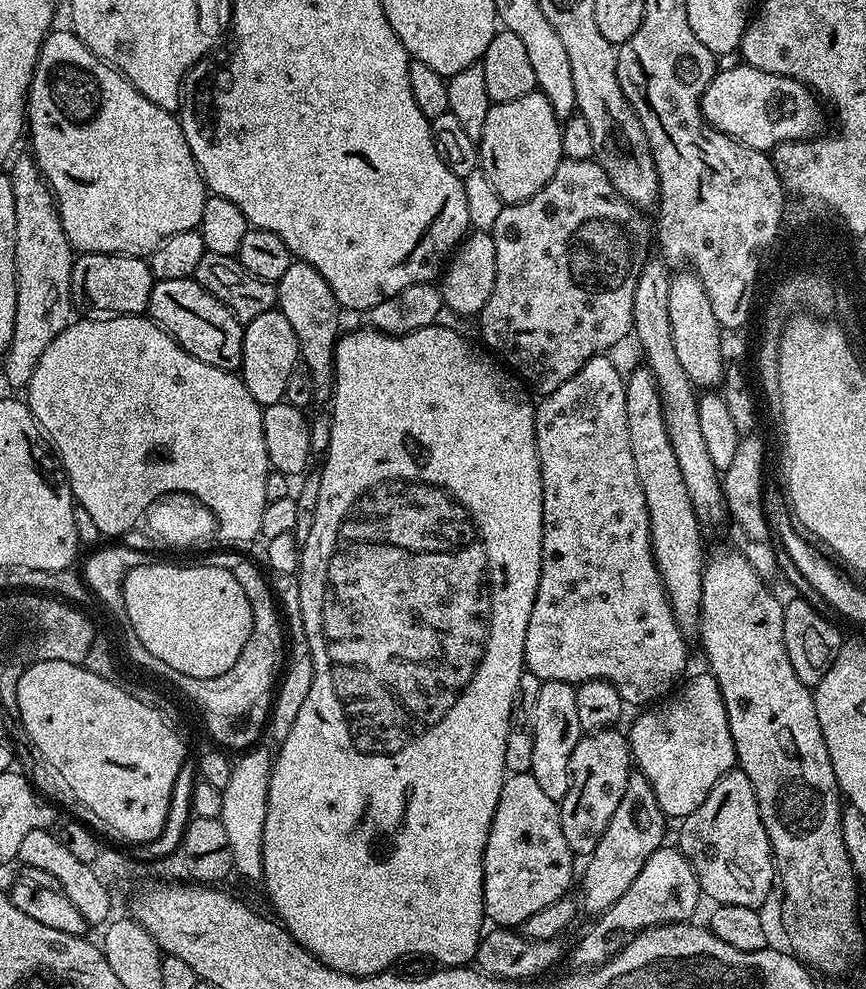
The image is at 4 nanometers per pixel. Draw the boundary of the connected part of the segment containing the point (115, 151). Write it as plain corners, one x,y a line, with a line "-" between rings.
53,30
44,37
44,45
40,48
40,60
36,63
32,85
28,91
26,132
30,140
32,136
30,155
36,161
40,173
44,175
52,195
56,198
56,209
60,215
62,230
66,230
66,238
77,253
116,252
119,256
148,258
162,241
170,238
170,234
182,234
199,229
202,206
210,193
204,187
204,179
194,162
194,154
190,154
190,146
182,134
179,119
173,113
162,110
162,106
154,106
150,98
142,95
117,68
113,68
111,64
92,53
71,30

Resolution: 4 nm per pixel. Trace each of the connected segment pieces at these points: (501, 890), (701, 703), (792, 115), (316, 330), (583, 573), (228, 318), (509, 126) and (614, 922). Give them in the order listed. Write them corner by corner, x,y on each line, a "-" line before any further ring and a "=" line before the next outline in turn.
531,772
505,775
484,851
485,917
496,926
519,926
530,918
530,914
538,914
538,910
546,910
546,906
554,901
565,899
567,892
564,891
574,884
572,860
574,853
566,842
566,834
562,834
557,801
546,798
546,793
539,788
538,782
534,782
=
711,674
703,675
689,675
667,698
661,699
655,706
645,707
641,711
644,713
633,722
632,729
627,729
626,732
635,767
650,782
654,798
658,798
658,806
662,806
664,815
668,818
683,818
694,814
694,810
706,802
706,794
714,790
718,778
733,771
738,764
720,687
=
743,62
734,66
734,70
717,71
700,99
700,112
710,126
734,138
740,144
767,153
771,153
778,144
790,144
794,140
806,140
817,135
821,131
820,108
822,109
822,104
816,93
802,82
789,76
779,76
770,74
766,70
751,68
749,64
=
294,260
276,285
278,310
285,314
298,338
300,360
311,372
315,401
329,403
335,388
335,348
342,315
339,304
322,274
304,261
=
597,354
587,362
558,390
547,393
544,401
536,404
536,449
542,478
542,558
540,559
540,577
538,590
534,598
534,610
530,610
530,622
526,626
526,646
524,647
524,666
534,673
541,682
553,680
566,682
573,686
585,684
588,680
609,680
618,690
625,705
640,704
648,706
661,698
667,697
677,687
678,681
685,675
684,667
688,664
688,644
685,633
678,626
668,601
664,584
660,580
660,570
652,553
652,534
646,498
642,494
642,482
638,482
638,470
634,466
634,454
630,450
630,430
626,422
626,380
616,369
611,355
=
195,278
155,281
146,312
154,323
166,329
194,358
210,366
218,366
218,370
236,372
239,369
244,345
244,324
=
540,91
530,94
522,94
522,98
514,98
514,102
502,102
493,104
486,114
486,126
482,126
482,134
478,141
480,154
479,171
490,178
490,186
498,190
498,198
505,204
521,204
530,199
550,178
554,178
554,170
558,170
561,159
564,156
562,138
561,117
554,114
554,106
550,106
548,99
=
665,846
650,854
650,858
646,858
646,866
642,866
642,871
638,873
638,878
630,882
630,890
626,890
626,894
622,894
622,898
618,898
612,908
599,913
597,920
600,921
581,938
580,945
572,952
572,960
577,969
595,968
598,964
605,964
614,955
612,932
635,934
646,928
656,928
659,924
688,922
695,917
692,915
702,901
700,884
684,853
672,848

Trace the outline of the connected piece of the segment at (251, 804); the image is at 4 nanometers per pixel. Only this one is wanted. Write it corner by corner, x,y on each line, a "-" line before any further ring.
253,746
243,754
235,757
230,774
230,782
222,789
222,814
220,821
226,826
226,838
230,838
232,851
232,867
241,872
248,880
259,881
263,877
262,870
262,830
266,822
266,806
268,805
268,783
272,773
274,752
271,747

